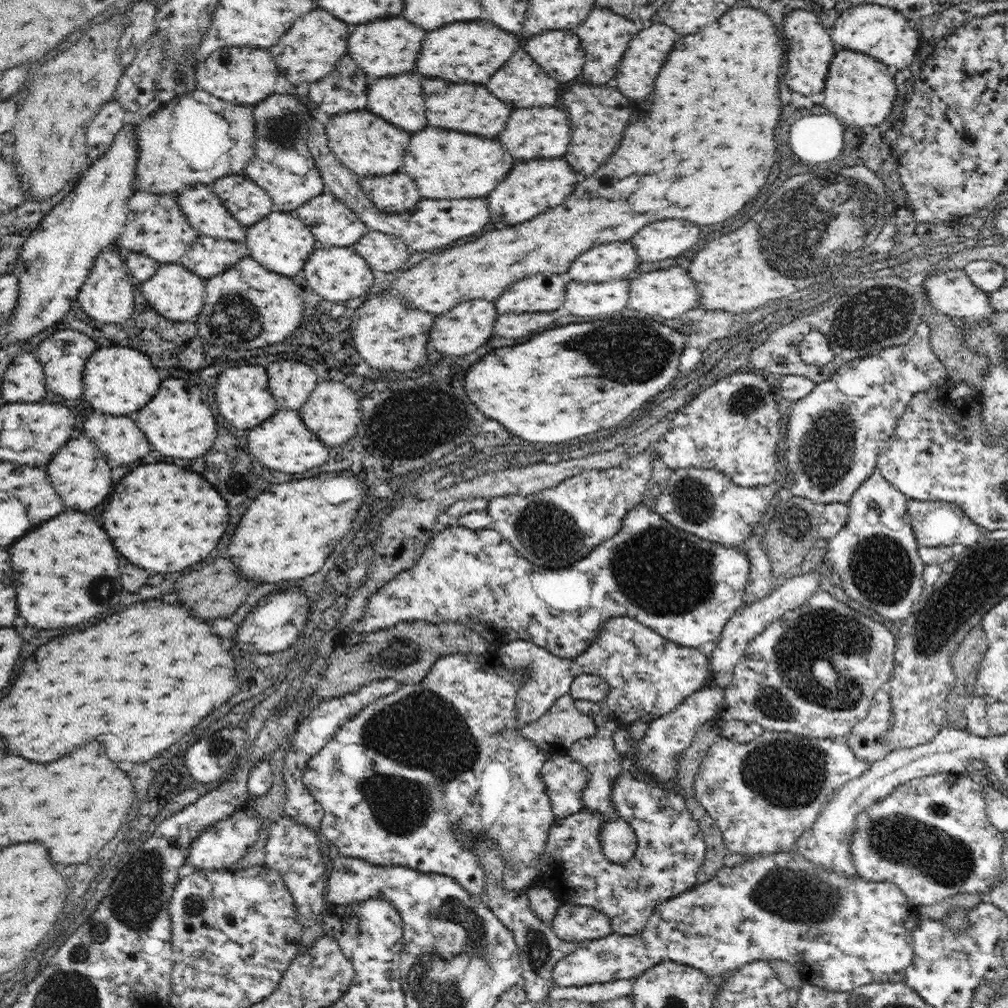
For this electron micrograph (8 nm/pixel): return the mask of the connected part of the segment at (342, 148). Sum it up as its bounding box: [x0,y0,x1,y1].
[326,110,410,178]

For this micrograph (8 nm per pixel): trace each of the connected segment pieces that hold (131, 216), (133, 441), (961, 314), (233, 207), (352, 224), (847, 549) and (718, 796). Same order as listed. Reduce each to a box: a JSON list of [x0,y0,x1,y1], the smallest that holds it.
[[116,189,199,265],[84,416,150,468],[922,269,995,322],[209,174,272,226],[295,190,368,247],[824,469,923,623],[695,731,869,855]]

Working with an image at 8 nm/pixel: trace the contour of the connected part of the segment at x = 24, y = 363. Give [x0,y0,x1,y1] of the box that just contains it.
[2,350,44,402]

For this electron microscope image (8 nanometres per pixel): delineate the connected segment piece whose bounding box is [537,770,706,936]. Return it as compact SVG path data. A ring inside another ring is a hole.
M629 770L623 771L613 782L613 793L610 799L616 814L634 827L637 836L635 855L623 863L610 861L604 854L602 843L600 843L600 828L604 824L600 811L592 811L582 807L570 816L555 818L552 821L546 839L545 851L541 854L541 867L537 876L540 876L542 886L551 889L560 905L596 908L609 918L613 933L619 936L636 935L645 930L654 910L662 902L679 896L696 884L696 876L702 868L706 854L706 842L704 842L698 822L686 809L682 790L681 793L676 793L672 788L666 788L664 784L658 782L654 784L651 779L646 779L641 774ZM564 871L566 871L566 876L572 872L570 886L564 886L560 881Z

